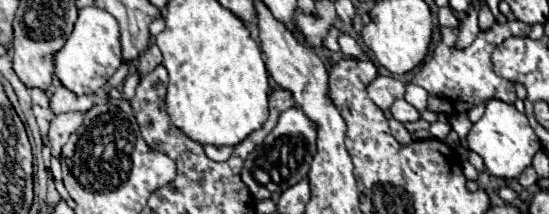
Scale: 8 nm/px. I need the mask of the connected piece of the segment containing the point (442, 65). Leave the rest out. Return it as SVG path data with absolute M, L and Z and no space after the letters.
M506 22L506 24L494 24L490 30L480 32L472 46L464 50L454 50L454 42L458 36L458 30L440 28L440 42L434 50L434 56L430 62L426 62L416 74L414 84L422 86L428 92L428 108L436 114L454 114L454 112L470 112L474 106L478 106L486 98L498 98L502 102L514 104L516 92L510 80L498 76L492 66L492 40L504 42L512 36L528 36L530 26L524 22Z

